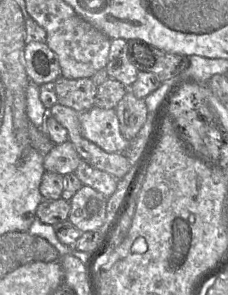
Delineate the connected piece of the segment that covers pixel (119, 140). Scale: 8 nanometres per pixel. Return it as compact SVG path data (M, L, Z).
M93 106L87 111L79 112L79 121L82 136L104 151L122 153L128 147L130 140L120 131L115 109Z

